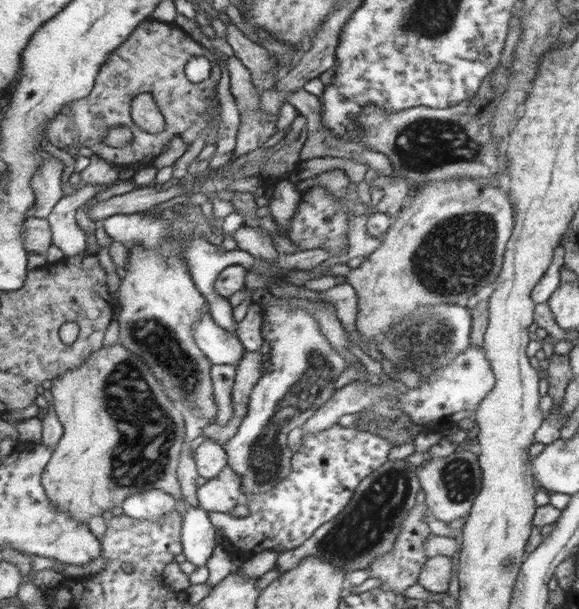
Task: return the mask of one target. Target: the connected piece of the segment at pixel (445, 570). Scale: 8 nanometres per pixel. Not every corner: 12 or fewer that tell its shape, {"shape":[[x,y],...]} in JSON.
{"shape":[[427,558],[417,583],[430,592],[448,591],[452,558]]}

